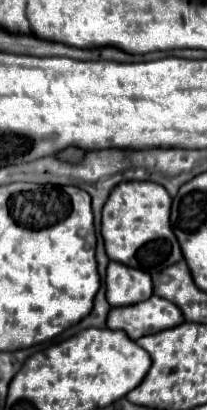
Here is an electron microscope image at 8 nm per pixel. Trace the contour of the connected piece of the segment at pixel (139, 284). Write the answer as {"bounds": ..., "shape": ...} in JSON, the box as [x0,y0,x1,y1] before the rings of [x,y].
{"bounds":[105,261,153,307],"shape":[[[109,261],[107,265],[105,287],[107,287],[107,301],[111,307],[133,305],[153,295],[151,277],[145,271],[125,267],[123,263],[117,261]]]}

